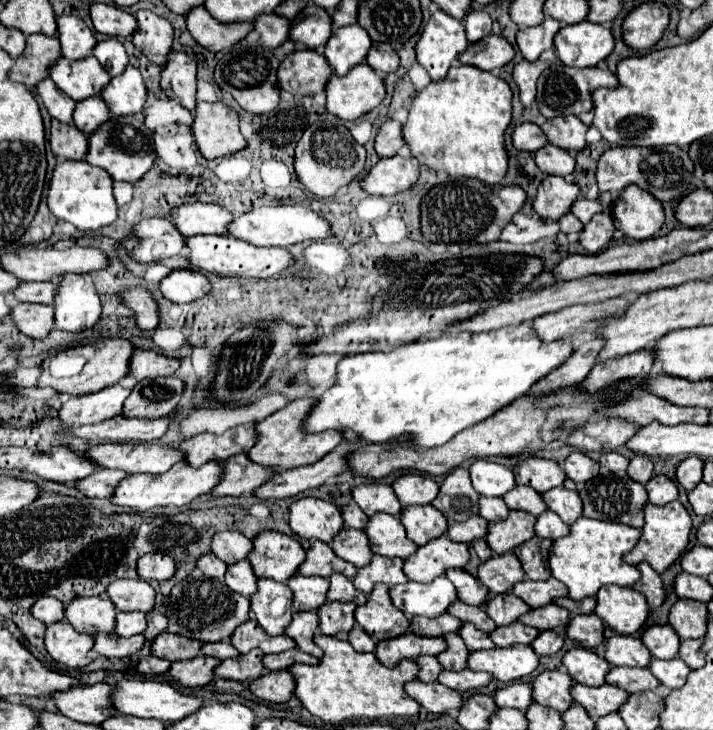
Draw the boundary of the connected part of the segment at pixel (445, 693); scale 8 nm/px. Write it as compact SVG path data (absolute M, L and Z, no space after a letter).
M412 680L404 684L404 690L408 696L412 696L422 708L426 708L432 714L444 714L448 710L456 710L462 702L462 696L450 688L444 688L440 682L420 682Z

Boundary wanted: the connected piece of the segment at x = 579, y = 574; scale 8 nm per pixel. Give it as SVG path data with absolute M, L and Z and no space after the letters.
M580 516L572 526L570 534L552 542L548 564L552 576L560 580L568 588L568 596L572 600L580 600L586 596L596 596L598 588L604 584L618 584L618 586L632 586L638 580L638 570L622 560L622 554L634 548L640 538L640 530L624 524L592 520Z

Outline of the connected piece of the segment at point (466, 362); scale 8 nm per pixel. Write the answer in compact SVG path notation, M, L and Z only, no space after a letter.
M524 322L518 326L504 326L480 334L446 332L440 338L404 344L390 352L366 352L346 356L338 364L336 384L318 398L318 404L306 418L304 428L308 432L322 432L330 428L342 432L354 430L354 434L360 436L366 444L388 442L402 434L410 434L422 448L442 446L454 434L490 418L500 408L528 394L538 380L560 368L560 364L564 364L568 356L572 356L572 352L574 348L570 342L542 342L534 332L532 322Z

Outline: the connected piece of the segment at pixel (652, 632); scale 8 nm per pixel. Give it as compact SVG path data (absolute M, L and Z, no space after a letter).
M650 626L642 632L642 642L644 646L652 652L654 658L676 658L676 648L680 644L680 638L676 632L672 632L670 626Z

